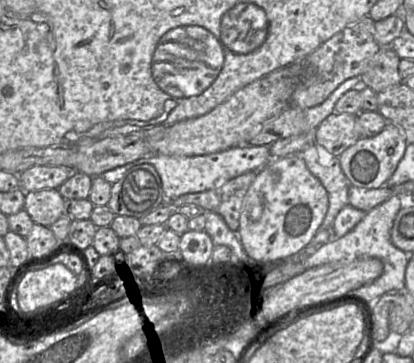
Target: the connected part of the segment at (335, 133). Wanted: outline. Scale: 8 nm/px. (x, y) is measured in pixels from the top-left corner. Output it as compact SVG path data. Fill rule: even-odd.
M333 112L317 126L313 132L313 140L339 157L360 139L360 134L356 131L356 117L357 114Z

